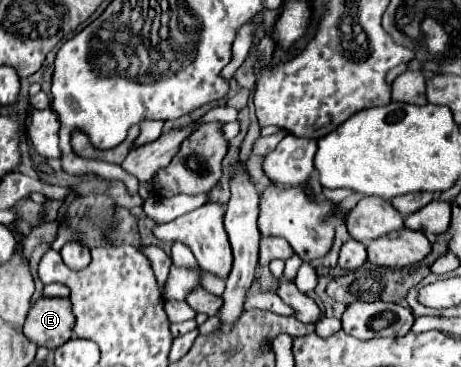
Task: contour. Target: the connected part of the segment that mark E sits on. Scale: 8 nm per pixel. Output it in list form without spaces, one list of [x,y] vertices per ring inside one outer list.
[[[40,296],[26,316],[24,334],[38,346],[56,350],[72,338],[72,326],[74,314],[70,298]]]

